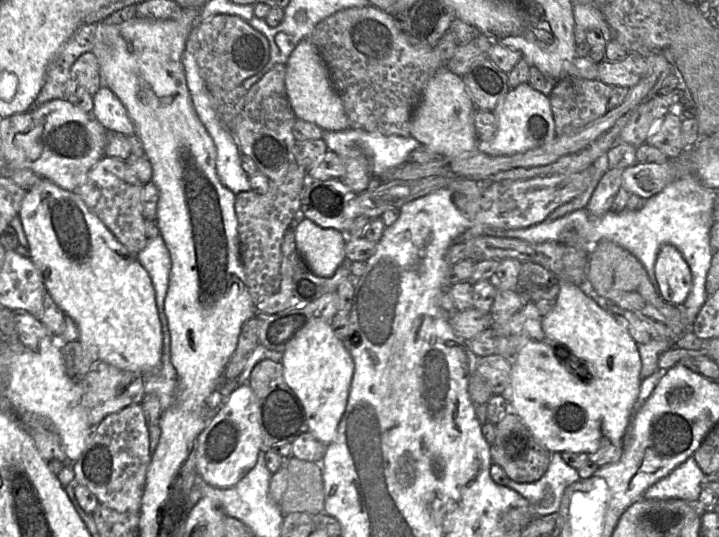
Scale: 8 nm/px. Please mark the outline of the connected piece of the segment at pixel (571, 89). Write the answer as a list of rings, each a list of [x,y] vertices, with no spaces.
[[[567,77],[557,82],[549,95],[557,136],[574,133],[608,112],[607,104],[612,87],[595,79]]]

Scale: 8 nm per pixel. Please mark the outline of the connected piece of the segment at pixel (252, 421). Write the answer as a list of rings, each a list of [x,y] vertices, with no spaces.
[[[244,384],[226,398],[200,433],[196,456],[198,474],[211,486],[231,487],[254,467],[262,447],[264,445],[259,402],[253,389]]]

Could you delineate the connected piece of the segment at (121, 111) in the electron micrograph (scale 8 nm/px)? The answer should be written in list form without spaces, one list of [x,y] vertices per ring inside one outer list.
[[[102,86],[93,96],[92,116],[106,129],[126,136],[135,133],[128,112],[113,91]]]

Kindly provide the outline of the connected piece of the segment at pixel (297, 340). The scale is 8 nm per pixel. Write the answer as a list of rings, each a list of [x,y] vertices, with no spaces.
[[[316,321],[306,325],[295,336],[283,352],[281,363],[287,385],[304,407],[309,432],[329,445],[336,437],[354,374],[354,362],[349,351],[333,332],[331,323]]]

